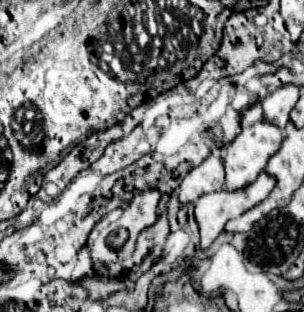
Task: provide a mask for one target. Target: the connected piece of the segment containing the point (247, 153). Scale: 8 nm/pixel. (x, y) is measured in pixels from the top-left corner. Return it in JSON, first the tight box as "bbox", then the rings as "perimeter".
{"bbox":[224,121,282,191],"perimeter":[[[258,121],[250,129],[244,129],[228,147],[224,157],[226,189],[238,191],[254,183],[264,171],[268,159],[280,149],[282,135],[272,123]]]}

